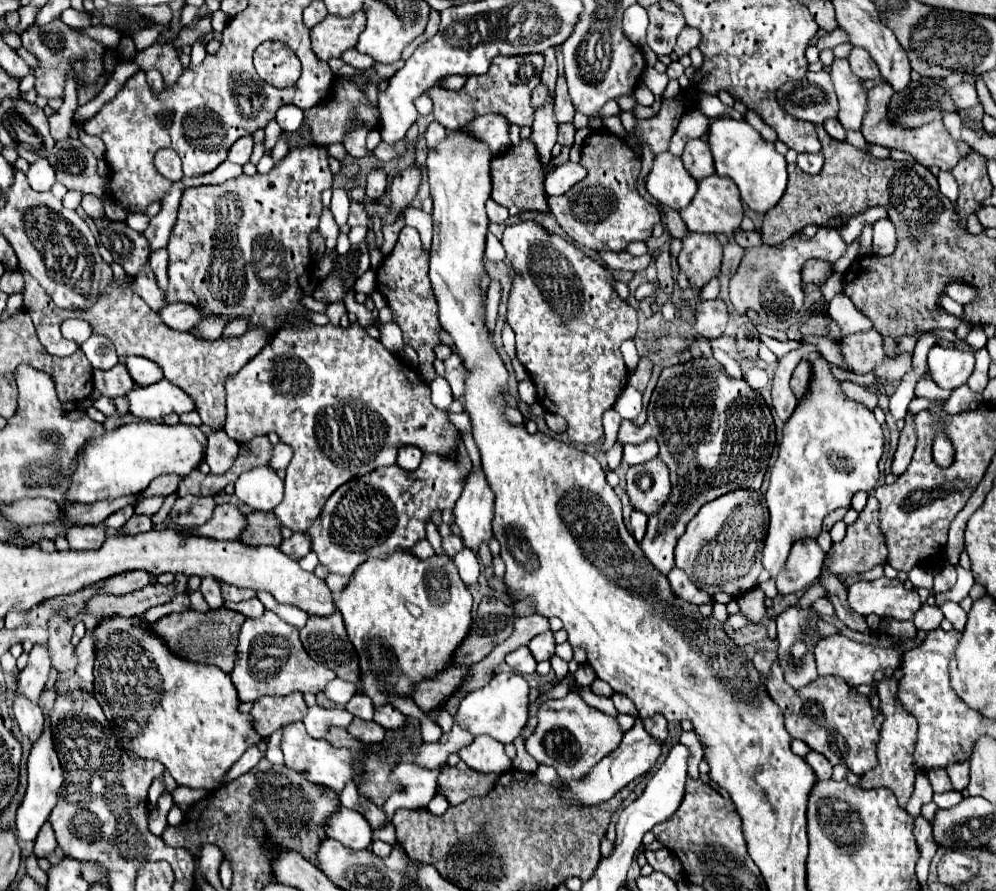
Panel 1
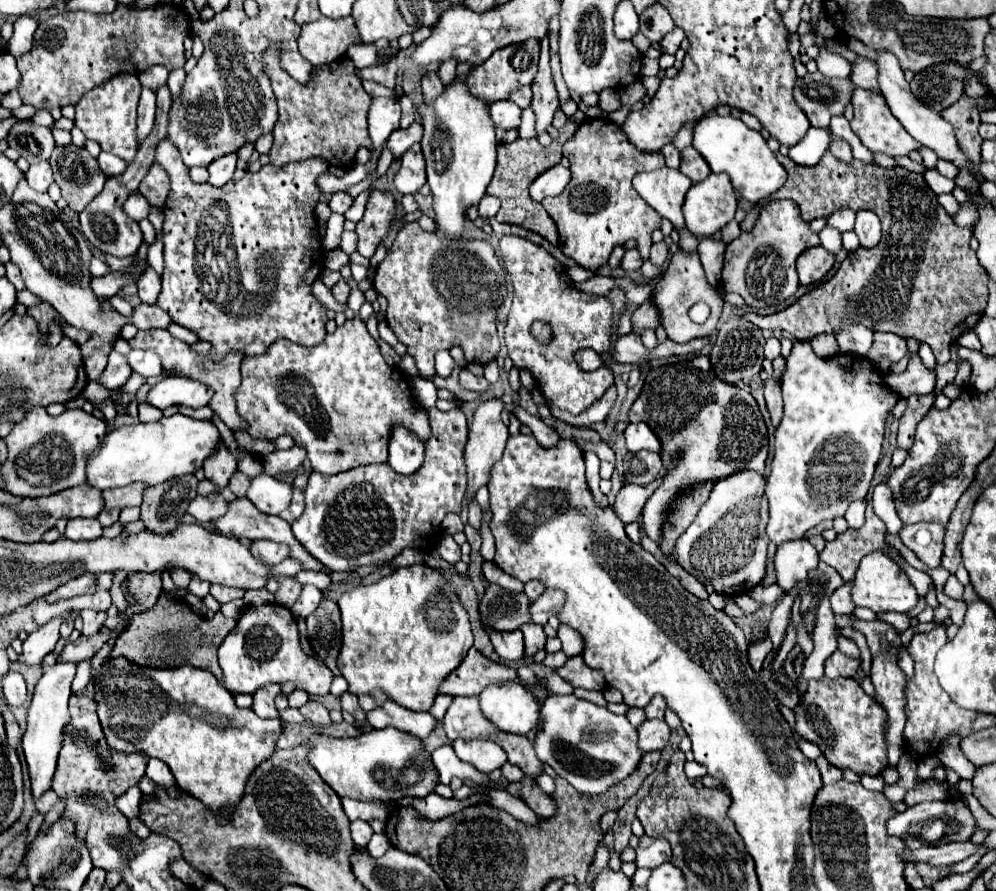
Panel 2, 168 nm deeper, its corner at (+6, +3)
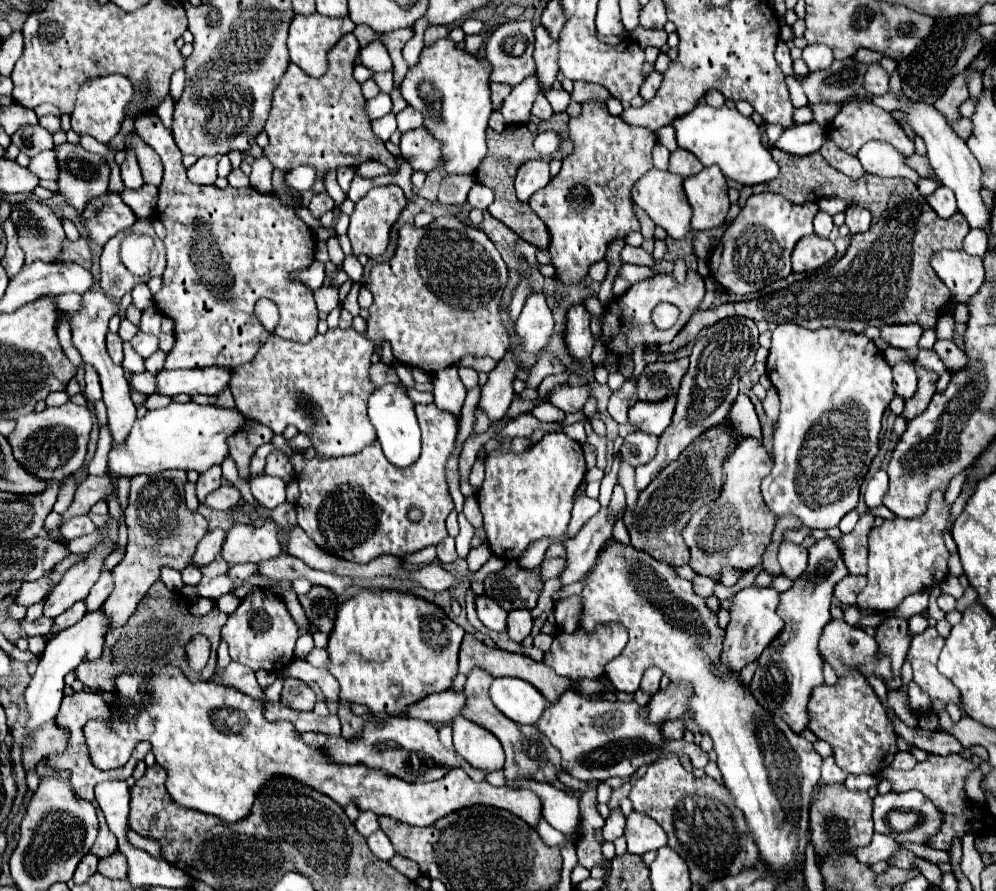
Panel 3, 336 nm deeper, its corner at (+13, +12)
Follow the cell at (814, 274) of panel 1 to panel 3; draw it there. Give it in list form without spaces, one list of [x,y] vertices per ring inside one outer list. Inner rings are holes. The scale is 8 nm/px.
[[[817,234],[805,236],[797,242],[797,248],[791,254],[793,272],[811,272],[819,266],[827,264],[835,256],[835,246],[827,238],[819,238]]]

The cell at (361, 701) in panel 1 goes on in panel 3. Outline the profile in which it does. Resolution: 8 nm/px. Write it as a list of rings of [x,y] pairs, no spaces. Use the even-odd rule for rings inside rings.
[[[341,702],[341,704],[339,704],[339,710],[337,710],[337,716],[339,716],[341,726],[343,726],[343,732],[341,732],[343,738],[351,738],[351,736],[357,736],[357,732],[361,732],[361,724],[363,724],[365,720],[359,718],[359,716],[355,716],[355,714],[351,712],[351,704]]]

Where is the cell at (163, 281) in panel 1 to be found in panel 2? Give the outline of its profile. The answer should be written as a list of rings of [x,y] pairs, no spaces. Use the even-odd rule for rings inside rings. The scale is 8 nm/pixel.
[[[148,269],[144,273],[144,277],[138,279],[138,297],[142,303],[146,305],[154,305],[156,299],[158,299],[158,293],[160,293],[160,279],[156,275],[154,269]]]

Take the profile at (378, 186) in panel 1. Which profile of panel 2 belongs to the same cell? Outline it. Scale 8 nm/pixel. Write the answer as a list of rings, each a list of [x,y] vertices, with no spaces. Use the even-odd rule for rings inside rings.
[[[372,191],[366,213],[356,225],[358,233],[358,253],[370,259],[376,247],[386,239],[392,219],[396,215],[396,201],[388,191]]]

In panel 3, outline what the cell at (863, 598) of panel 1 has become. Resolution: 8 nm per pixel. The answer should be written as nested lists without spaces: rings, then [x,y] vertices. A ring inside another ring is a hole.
[[[933,492],[929,508],[923,516],[905,520],[885,520],[879,528],[869,532],[869,572],[867,586],[857,596],[857,606],[863,610],[893,610],[909,594],[937,586],[947,576],[949,550],[941,538],[943,528],[951,518],[949,506],[943,502],[943,492]]]

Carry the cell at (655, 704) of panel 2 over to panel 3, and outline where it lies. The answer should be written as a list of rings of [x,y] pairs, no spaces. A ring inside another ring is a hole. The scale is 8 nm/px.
[[[649,668],[649,672],[645,672],[643,680],[641,680],[641,690],[649,696],[657,694],[659,692],[659,682],[661,682],[661,676],[663,672],[657,672],[655,668]]]

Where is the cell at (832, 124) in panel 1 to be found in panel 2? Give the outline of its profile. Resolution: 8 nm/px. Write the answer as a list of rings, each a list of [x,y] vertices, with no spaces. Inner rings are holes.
[[[832,135],[830,153],[832,153],[836,159],[844,161],[844,163],[852,163],[852,159],[854,159],[854,157],[852,157],[852,151],[850,151],[850,145],[848,145],[844,139],[836,137],[836,135]]]

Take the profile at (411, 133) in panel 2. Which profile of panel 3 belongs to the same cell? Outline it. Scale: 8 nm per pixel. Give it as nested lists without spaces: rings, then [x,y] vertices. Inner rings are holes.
[[[407,106],[403,112],[397,114],[397,126],[399,126],[401,134],[415,130],[415,128],[421,126],[421,114],[417,110],[413,110],[411,106]]]

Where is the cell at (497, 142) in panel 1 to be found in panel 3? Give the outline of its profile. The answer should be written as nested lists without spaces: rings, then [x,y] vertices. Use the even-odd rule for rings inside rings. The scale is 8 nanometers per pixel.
[[[533,76],[517,84],[499,108],[505,122],[507,124],[527,124],[527,116],[531,112],[531,106],[539,90],[541,88],[537,88],[537,80],[533,80]]]

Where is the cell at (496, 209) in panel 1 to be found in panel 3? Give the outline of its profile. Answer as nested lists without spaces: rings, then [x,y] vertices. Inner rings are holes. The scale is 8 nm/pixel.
[[[475,184],[467,196],[467,202],[471,204],[471,208],[479,208],[479,210],[487,210],[493,204],[493,200],[495,200],[493,192],[483,184]]]

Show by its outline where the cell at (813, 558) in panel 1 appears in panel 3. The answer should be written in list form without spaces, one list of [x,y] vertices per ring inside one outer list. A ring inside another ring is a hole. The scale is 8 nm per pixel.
[[[783,540],[779,546],[779,564],[781,564],[783,576],[795,580],[807,568],[807,548],[803,548],[801,544]]]

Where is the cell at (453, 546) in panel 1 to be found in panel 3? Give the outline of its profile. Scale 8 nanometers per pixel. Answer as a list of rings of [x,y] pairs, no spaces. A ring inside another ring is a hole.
[[[447,536],[445,540],[441,540],[437,544],[437,560],[443,562],[443,564],[451,564],[457,560],[457,554],[455,554],[455,540],[451,536]]]

